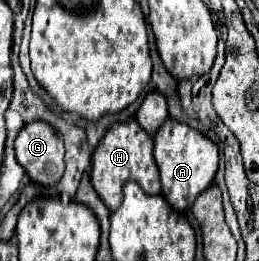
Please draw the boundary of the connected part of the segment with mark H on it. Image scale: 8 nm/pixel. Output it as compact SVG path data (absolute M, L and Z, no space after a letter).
M136 119L114 123L92 155L90 181L110 211L122 203L122 189L128 181L136 181L148 195L160 193L160 175L154 163L154 139L138 125Z

